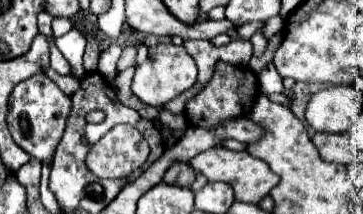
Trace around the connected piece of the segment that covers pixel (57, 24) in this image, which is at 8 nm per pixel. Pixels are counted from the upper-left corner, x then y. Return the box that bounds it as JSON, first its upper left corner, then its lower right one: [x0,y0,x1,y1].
[52,18,75,38]

